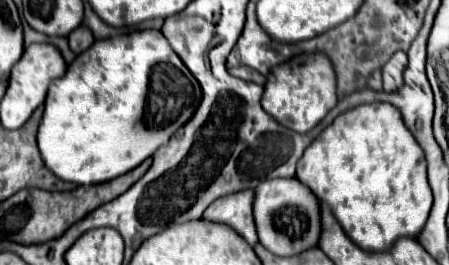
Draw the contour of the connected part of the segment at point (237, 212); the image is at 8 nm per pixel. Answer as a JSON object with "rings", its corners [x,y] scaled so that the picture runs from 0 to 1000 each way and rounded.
{"rings":[[[566,717],[512,732],[512,740],[477,755],[454,792],[454,823],[512,845],[557,928],[566,928],[575,913],[575,883],[566,860],[561,762],[566,762]]]}

